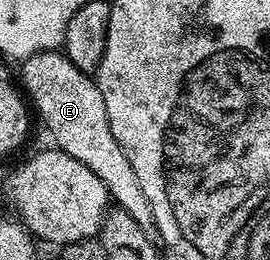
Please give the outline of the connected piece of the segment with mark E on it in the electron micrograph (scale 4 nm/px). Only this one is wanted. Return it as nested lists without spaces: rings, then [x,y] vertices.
[[[60,50],[41,51],[38,55],[31,55],[20,67],[24,94],[35,111],[37,106],[50,137],[57,142],[54,143],[56,150],[87,165],[87,169],[91,169],[91,173],[103,181],[110,200],[120,210],[131,213],[139,229],[143,229],[149,239],[156,240],[157,226],[151,205],[147,201],[147,193],[143,193],[143,185],[139,185],[139,177],[135,177],[135,169],[131,169],[127,153],[123,153],[119,141],[115,141],[111,133],[107,109],[103,105],[103,93],[99,93],[96,78],[90,72],[75,69],[75,65],[71,65],[71,61]]]

